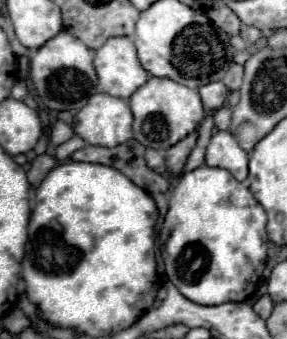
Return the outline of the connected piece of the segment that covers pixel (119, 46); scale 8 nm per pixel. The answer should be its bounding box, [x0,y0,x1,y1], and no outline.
[93,31,149,100]

